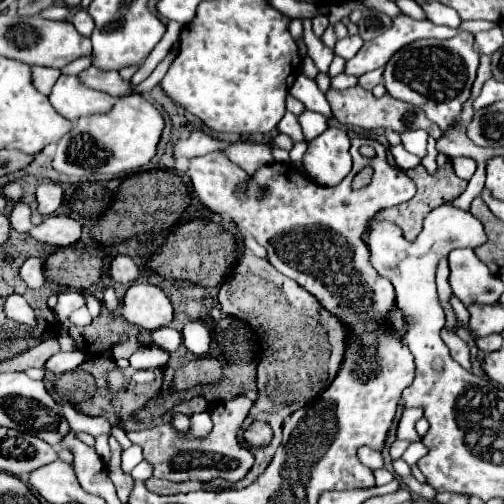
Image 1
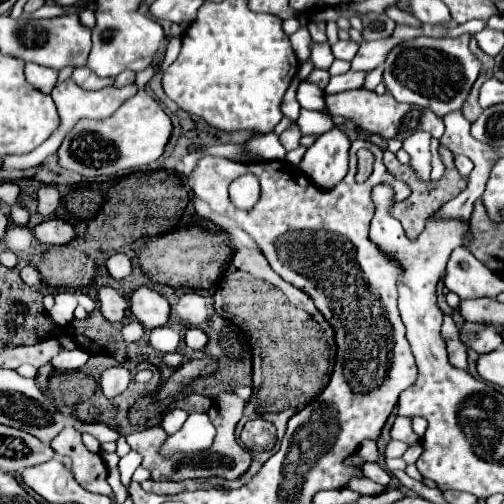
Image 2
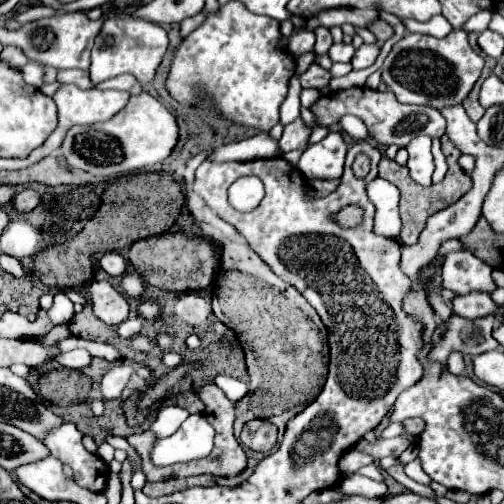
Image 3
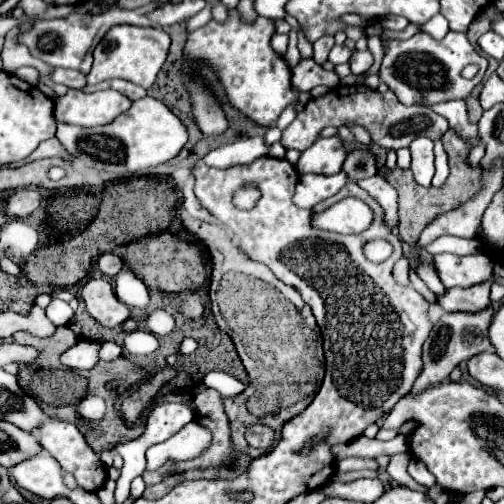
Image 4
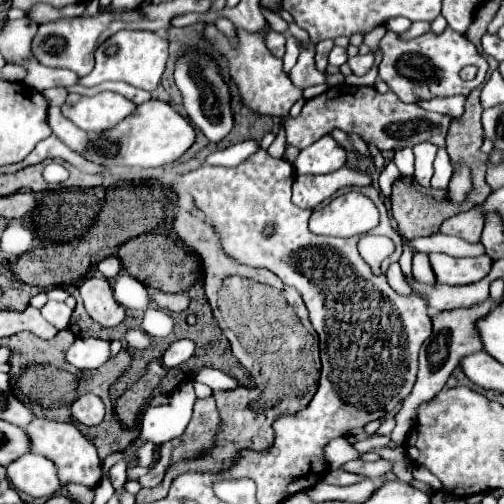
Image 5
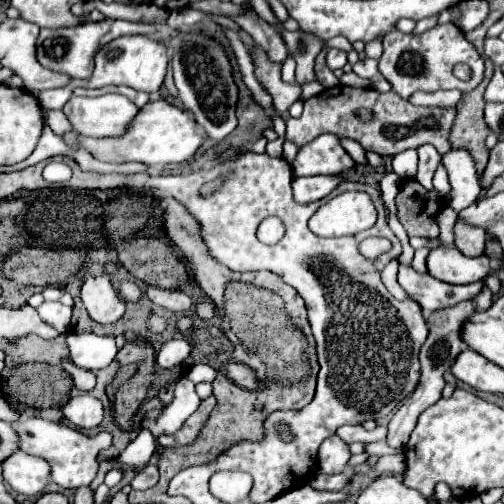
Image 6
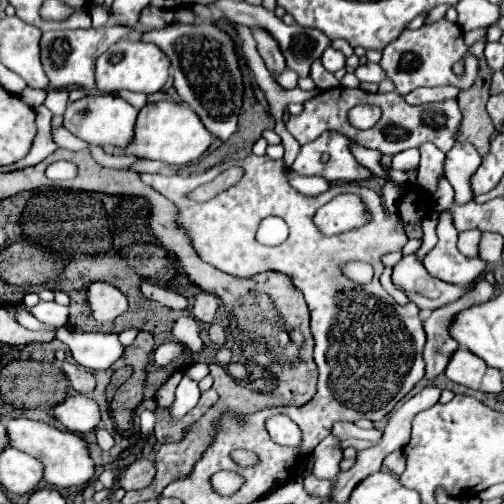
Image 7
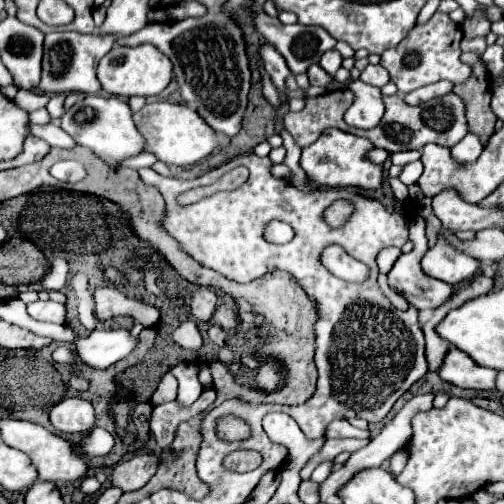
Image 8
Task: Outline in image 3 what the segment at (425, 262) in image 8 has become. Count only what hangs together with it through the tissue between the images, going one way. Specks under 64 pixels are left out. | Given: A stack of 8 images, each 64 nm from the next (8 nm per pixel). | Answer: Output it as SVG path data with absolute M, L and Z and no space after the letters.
M452 252L442 260L442 286L456 292L468 294L472 290L492 292L492 266L476 258L472 252Z

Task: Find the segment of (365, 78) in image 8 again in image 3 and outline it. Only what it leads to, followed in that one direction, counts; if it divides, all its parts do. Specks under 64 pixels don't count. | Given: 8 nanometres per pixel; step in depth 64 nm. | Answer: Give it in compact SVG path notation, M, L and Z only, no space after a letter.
M362 44L362 46L356 50L354 58L352 58L352 68L354 68L354 70L362 70L362 68L372 66L372 64L376 62L378 52L380 52L380 46L378 46L378 44L376 44L376 46Z

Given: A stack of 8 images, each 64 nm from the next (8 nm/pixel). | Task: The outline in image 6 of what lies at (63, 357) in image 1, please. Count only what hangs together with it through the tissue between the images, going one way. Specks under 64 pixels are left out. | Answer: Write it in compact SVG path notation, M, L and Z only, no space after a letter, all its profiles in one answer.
M66 332L66 342L70 348L70 358L78 368L102 370L118 354L114 336L98 336L94 332Z

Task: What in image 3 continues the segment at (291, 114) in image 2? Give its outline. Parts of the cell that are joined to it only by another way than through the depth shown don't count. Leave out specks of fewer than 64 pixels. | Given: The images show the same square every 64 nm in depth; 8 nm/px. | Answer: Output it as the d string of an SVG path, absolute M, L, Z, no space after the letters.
M294 76L290 80L290 90L288 90L288 98L284 100L282 108L280 108L280 124L286 126L290 122L294 122L300 116L300 92L302 86L298 84L298 78Z

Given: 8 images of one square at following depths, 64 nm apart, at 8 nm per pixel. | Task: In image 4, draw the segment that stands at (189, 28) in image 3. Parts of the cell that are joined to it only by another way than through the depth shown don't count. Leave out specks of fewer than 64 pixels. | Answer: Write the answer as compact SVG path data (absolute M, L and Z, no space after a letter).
M207 3L206 7L202 9L198 14L187 19L185 23L188 32L194 31L206 25L212 19L211 9L212 5Z

